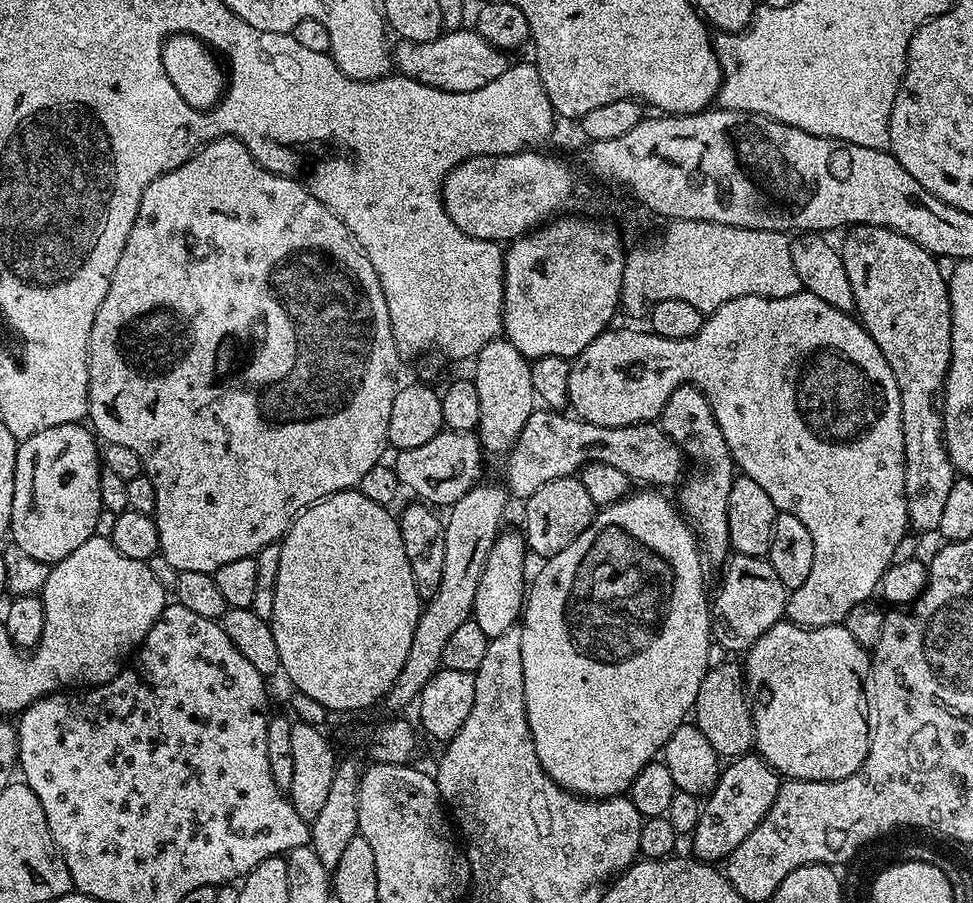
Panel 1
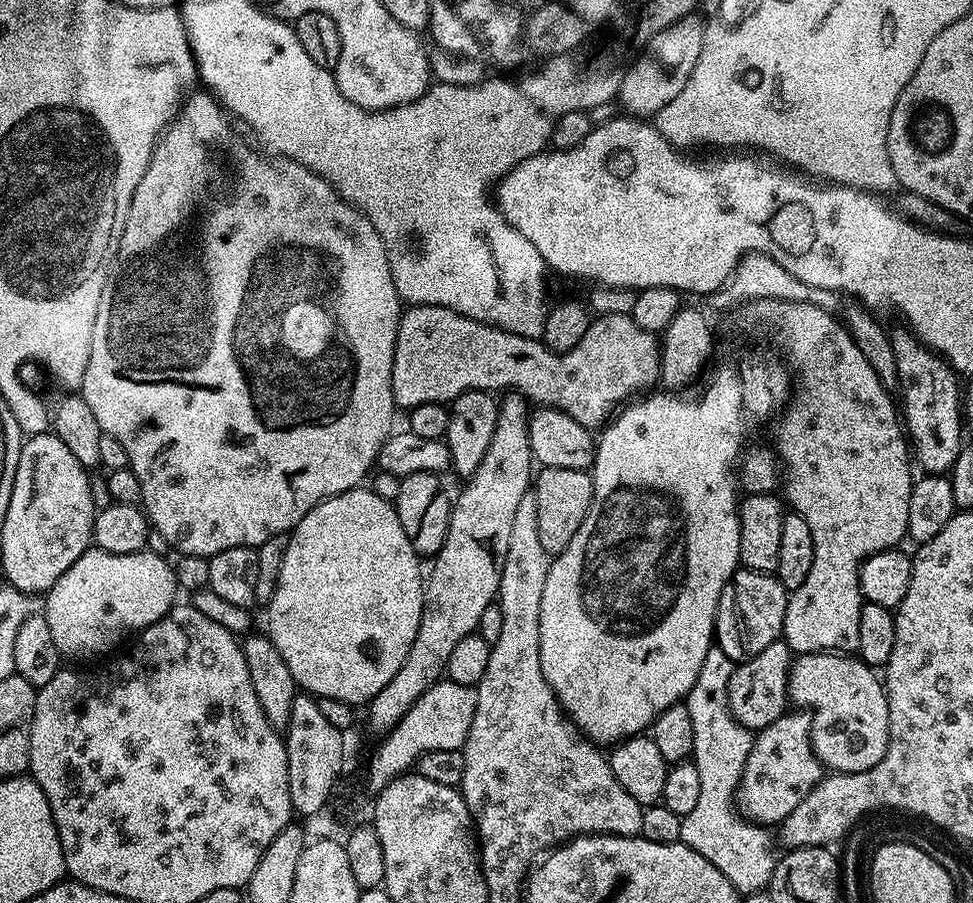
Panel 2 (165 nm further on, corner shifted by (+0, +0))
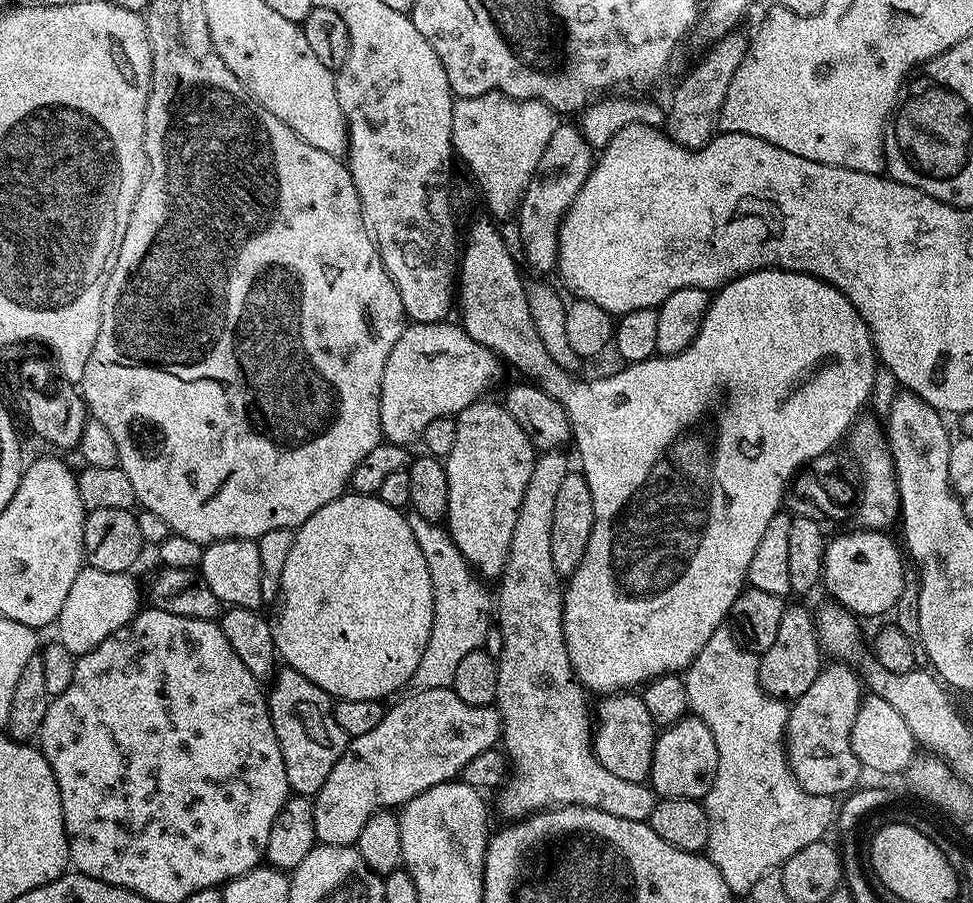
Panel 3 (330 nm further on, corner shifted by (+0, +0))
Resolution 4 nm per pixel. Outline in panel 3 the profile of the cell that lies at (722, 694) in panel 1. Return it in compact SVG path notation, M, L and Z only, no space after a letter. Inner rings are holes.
M796 604L785 607L782 622L778 626L778 635L774 637L774 646L760 656L758 682L762 690L779 700L791 702L806 694L814 678L818 678L822 667L822 649L816 636L816 617L811 611L807 612L802 605Z

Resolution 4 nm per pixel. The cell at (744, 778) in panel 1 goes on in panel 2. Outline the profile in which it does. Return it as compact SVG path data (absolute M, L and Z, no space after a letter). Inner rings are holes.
M788 710L770 726L755 733L750 758L738 789L738 808L747 819L761 825L779 825L826 776L812 742L814 720L807 711Z

